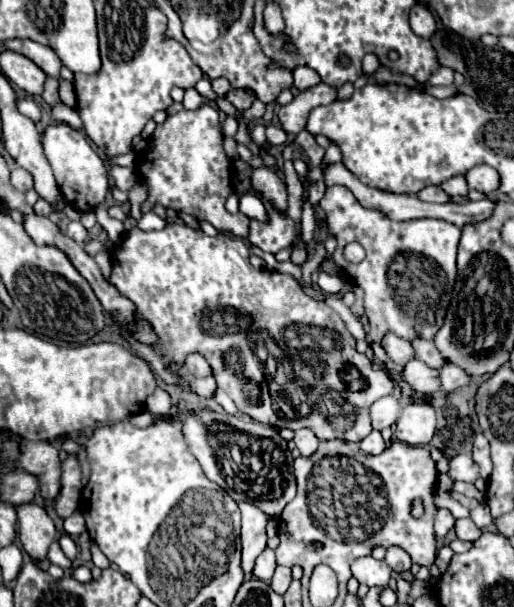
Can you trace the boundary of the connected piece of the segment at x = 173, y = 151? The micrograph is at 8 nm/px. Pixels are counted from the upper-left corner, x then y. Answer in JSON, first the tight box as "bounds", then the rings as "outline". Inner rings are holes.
{"bounds":[136,103,250,237],"outline":[[[202,103],[194,111],[178,111],[160,123],[150,139],[150,151],[138,153],[136,169],[148,183],[148,199],[142,205],[142,213],[150,211],[154,203],[164,207],[182,209],[198,221],[206,219],[218,231],[228,231],[236,237],[248,237],[250,219],[242,213],[228,213],[224,199],[232,195],[230,185],[230,159],[222,147],[222,129],[218,109]]]}

